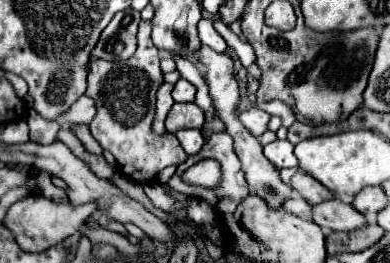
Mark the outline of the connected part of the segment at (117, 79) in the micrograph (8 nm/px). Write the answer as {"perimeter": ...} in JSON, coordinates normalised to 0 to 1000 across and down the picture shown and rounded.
{"perimeter":[[[364,80],[351,125],[349,202],[328,232],[277,240],[236,217],[226,240],[221,361],[246,392],[246,445],[231,468],[231,506],[262,551],[262,567],[297,597],[308,658],[344,688],[390,688],[400,681],[405,650],[431,627],[462,627],[482,597],[446,513],[410,521],[390,506],[400,346],[421,300],[410,270],[410,194],[395,179],[385,118],[390,87]]]}

